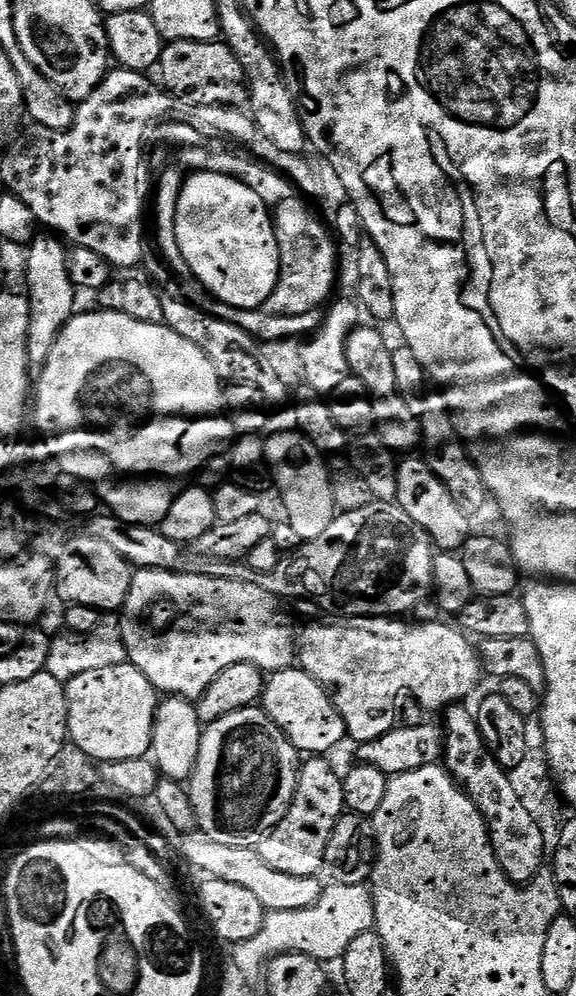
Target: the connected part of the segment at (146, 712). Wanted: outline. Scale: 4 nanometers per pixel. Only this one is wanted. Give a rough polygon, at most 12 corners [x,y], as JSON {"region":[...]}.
{"region":[[135,670],[70,700],[71,743],[105,764],[145,759],[157,689]]}

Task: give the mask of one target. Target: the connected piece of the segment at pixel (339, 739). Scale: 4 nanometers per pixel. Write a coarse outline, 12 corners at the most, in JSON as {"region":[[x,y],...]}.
{"region":[[303,670],[265,689],[262,707],[297,752],[324,758],[348,727]]}

